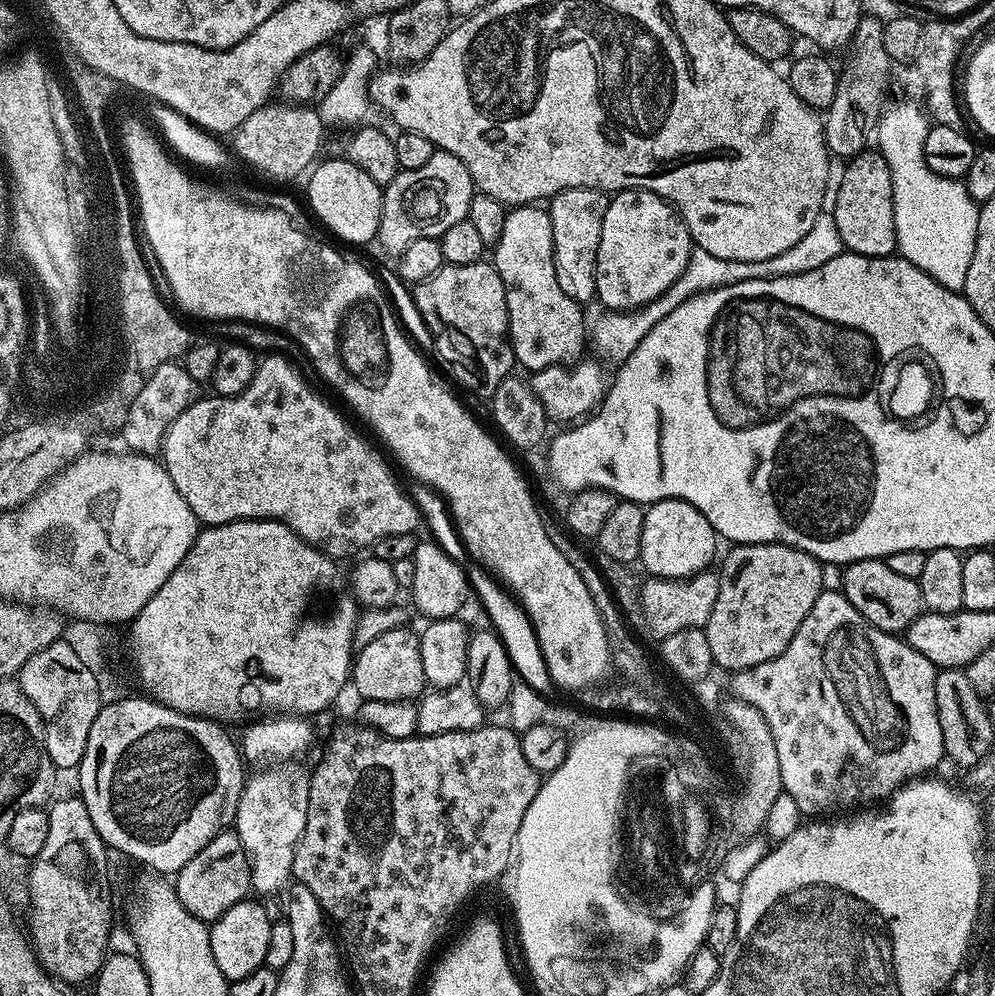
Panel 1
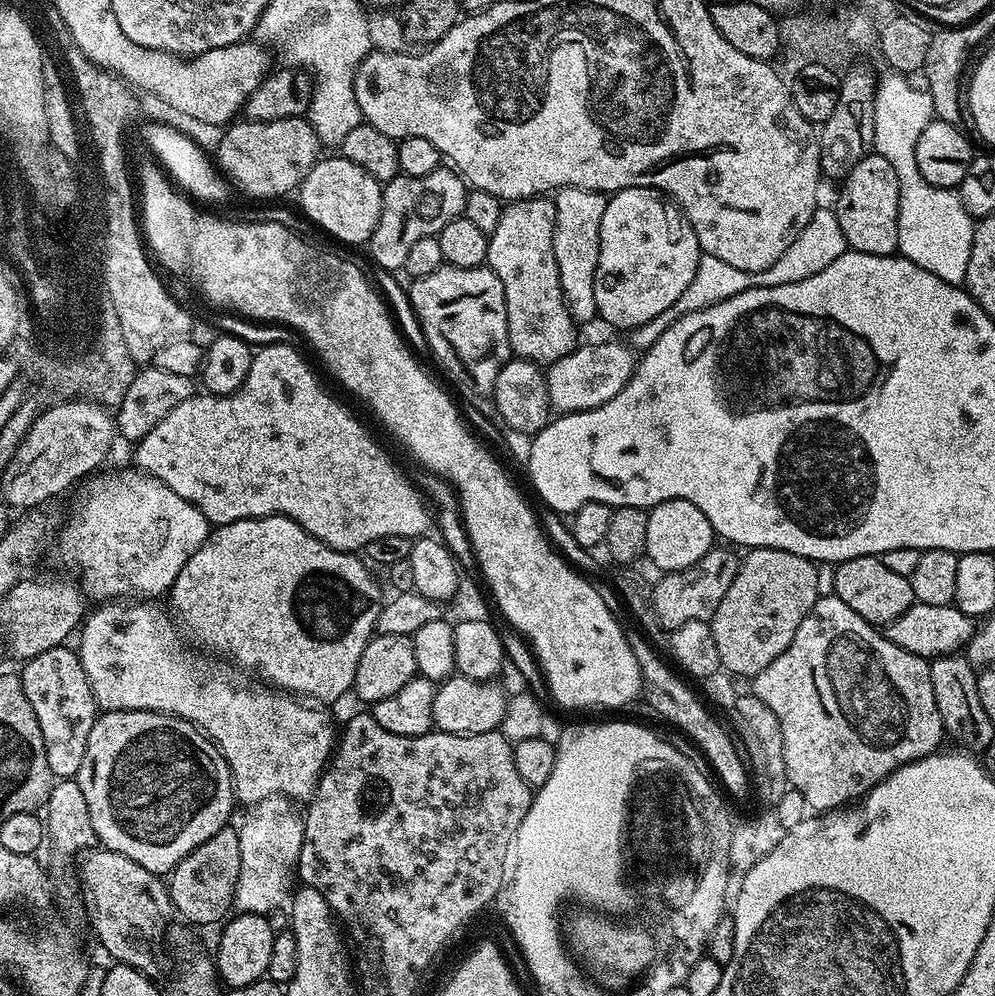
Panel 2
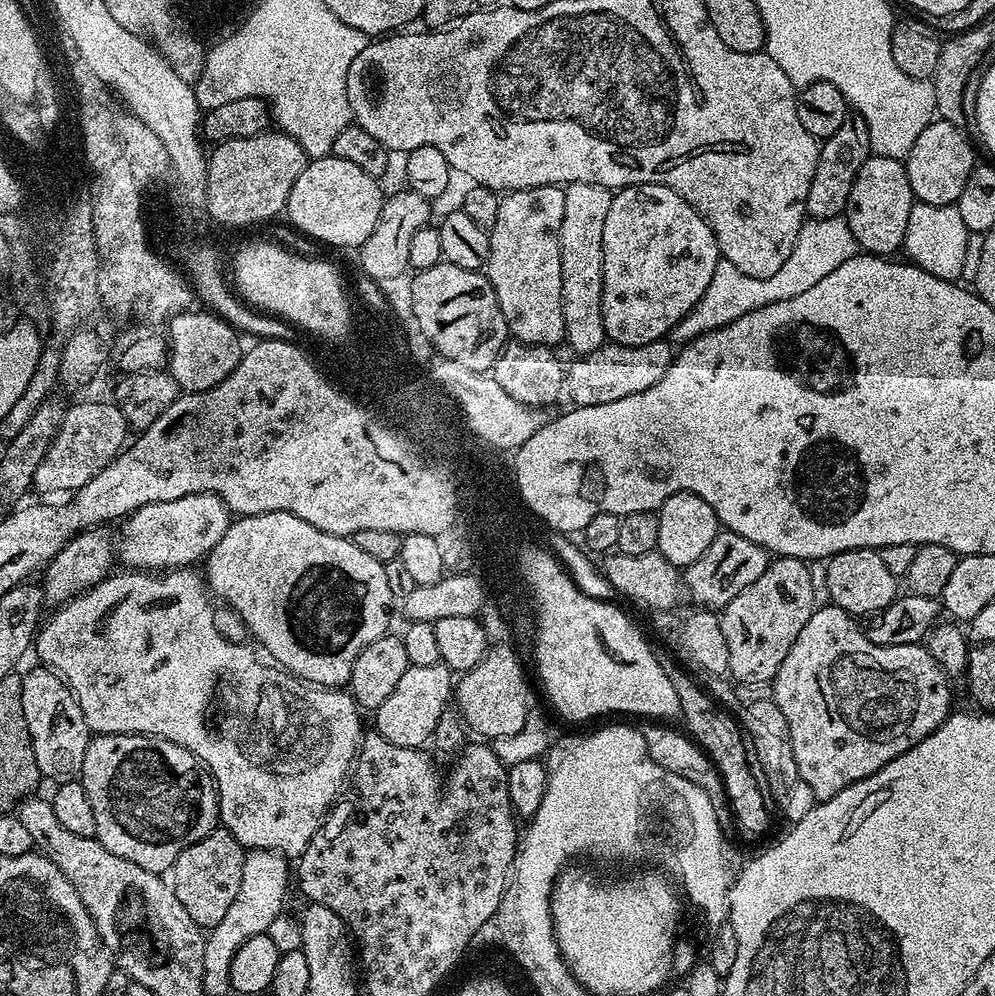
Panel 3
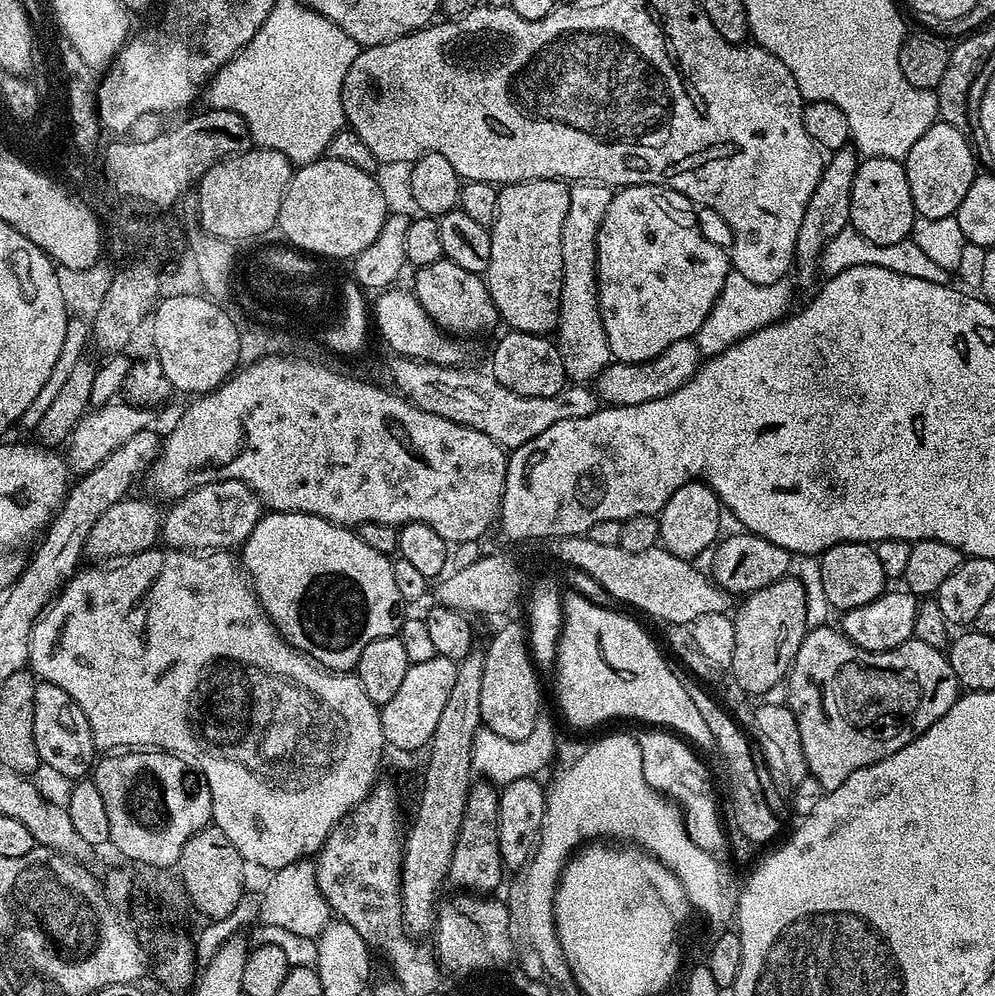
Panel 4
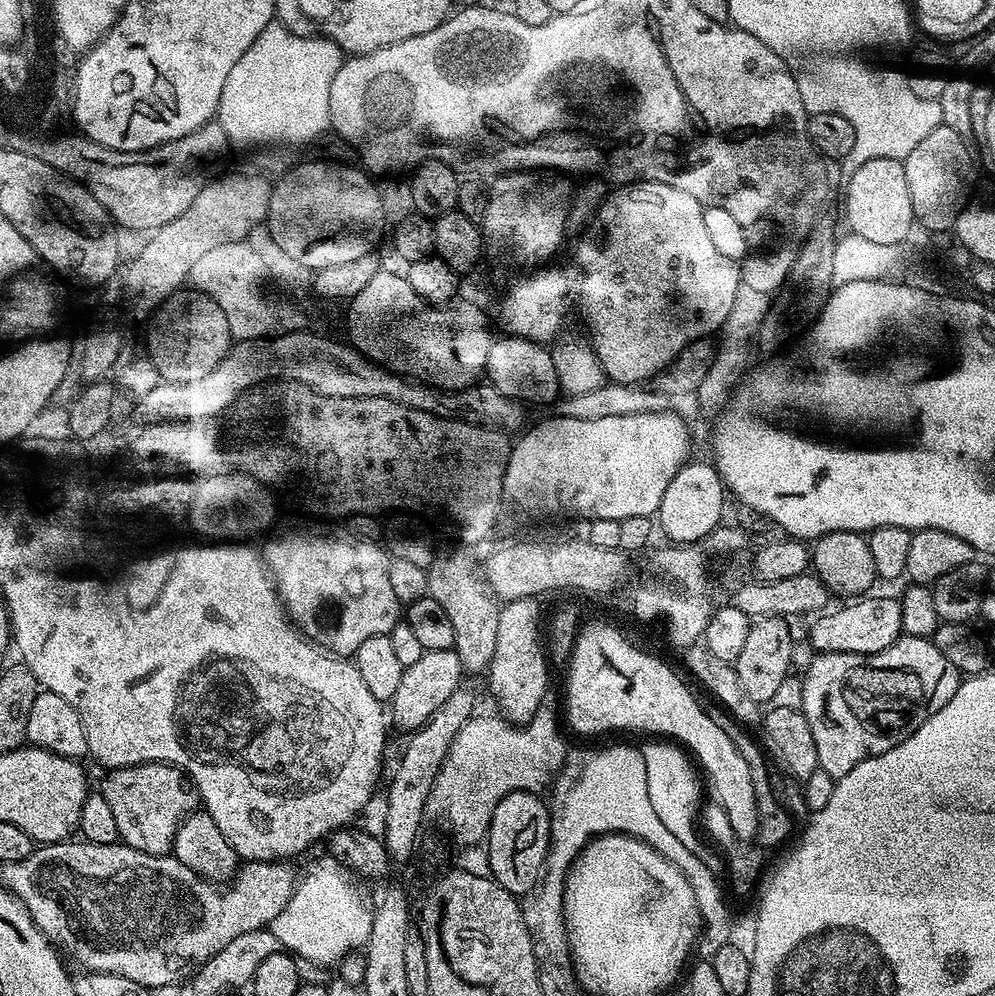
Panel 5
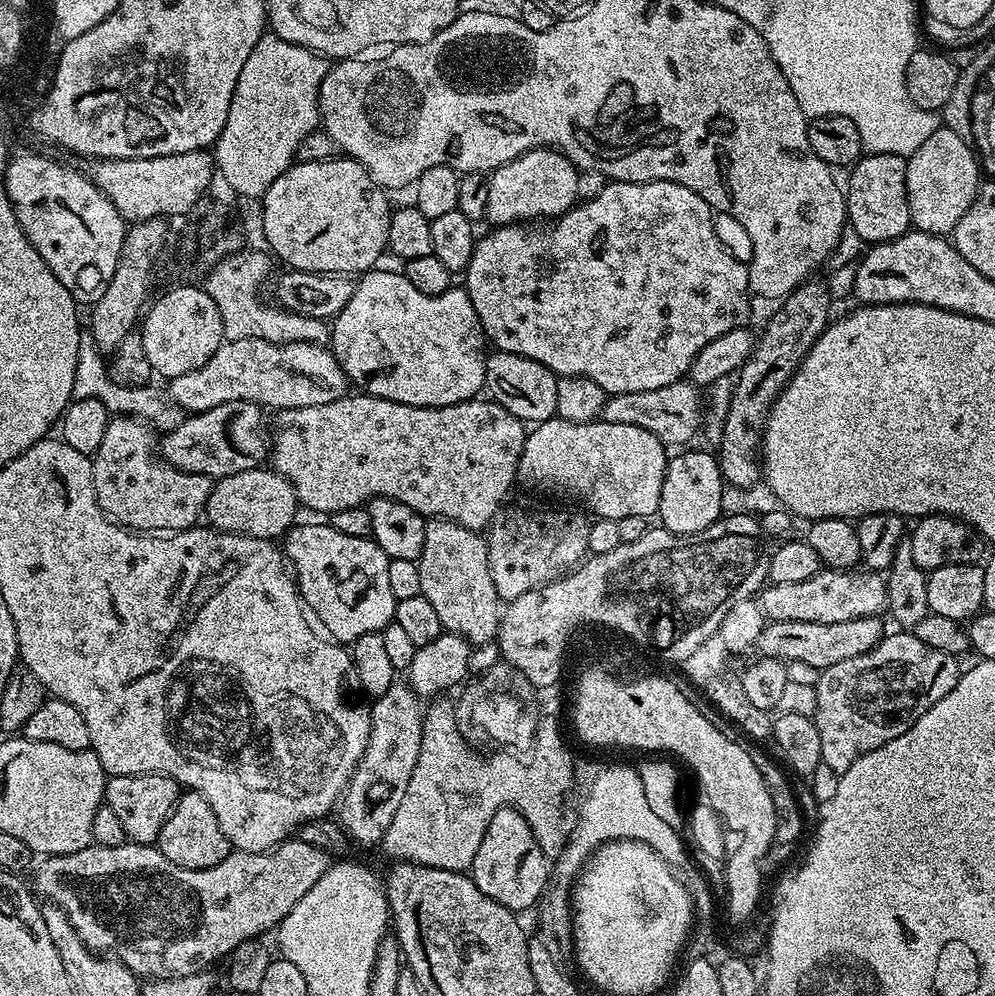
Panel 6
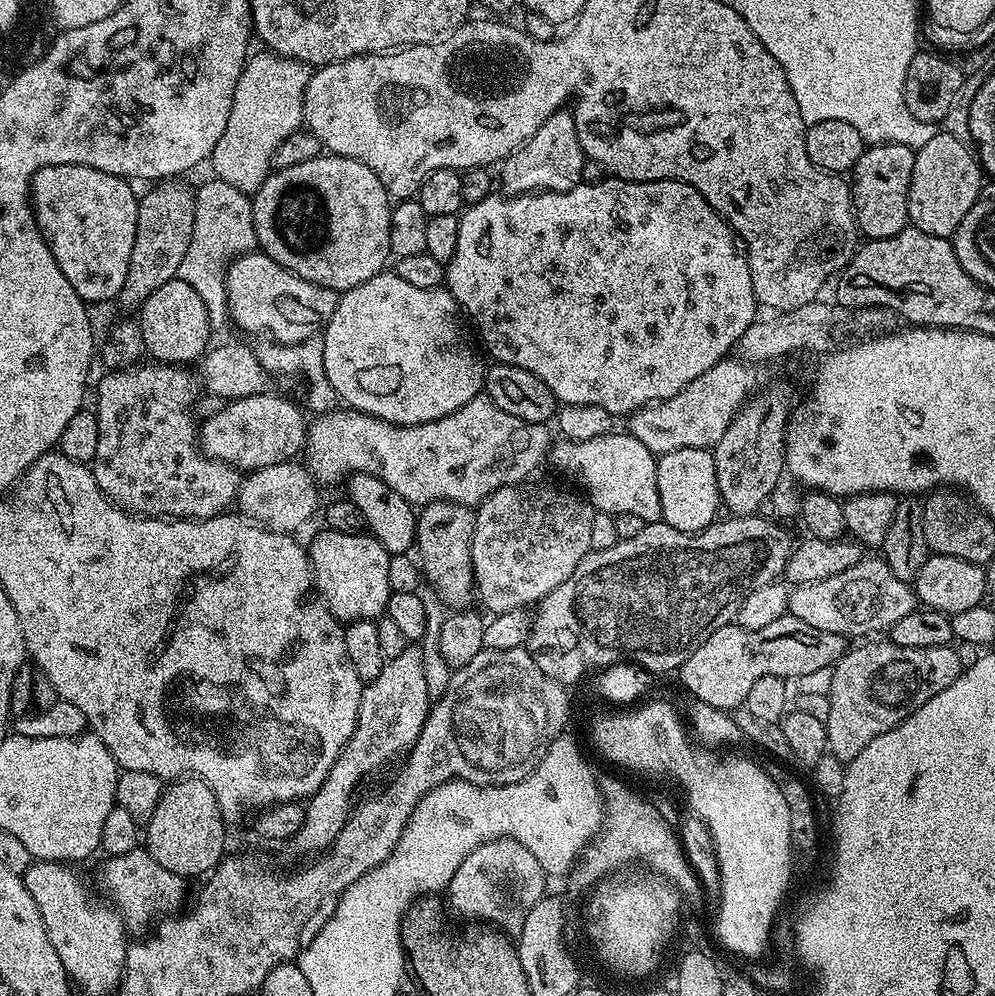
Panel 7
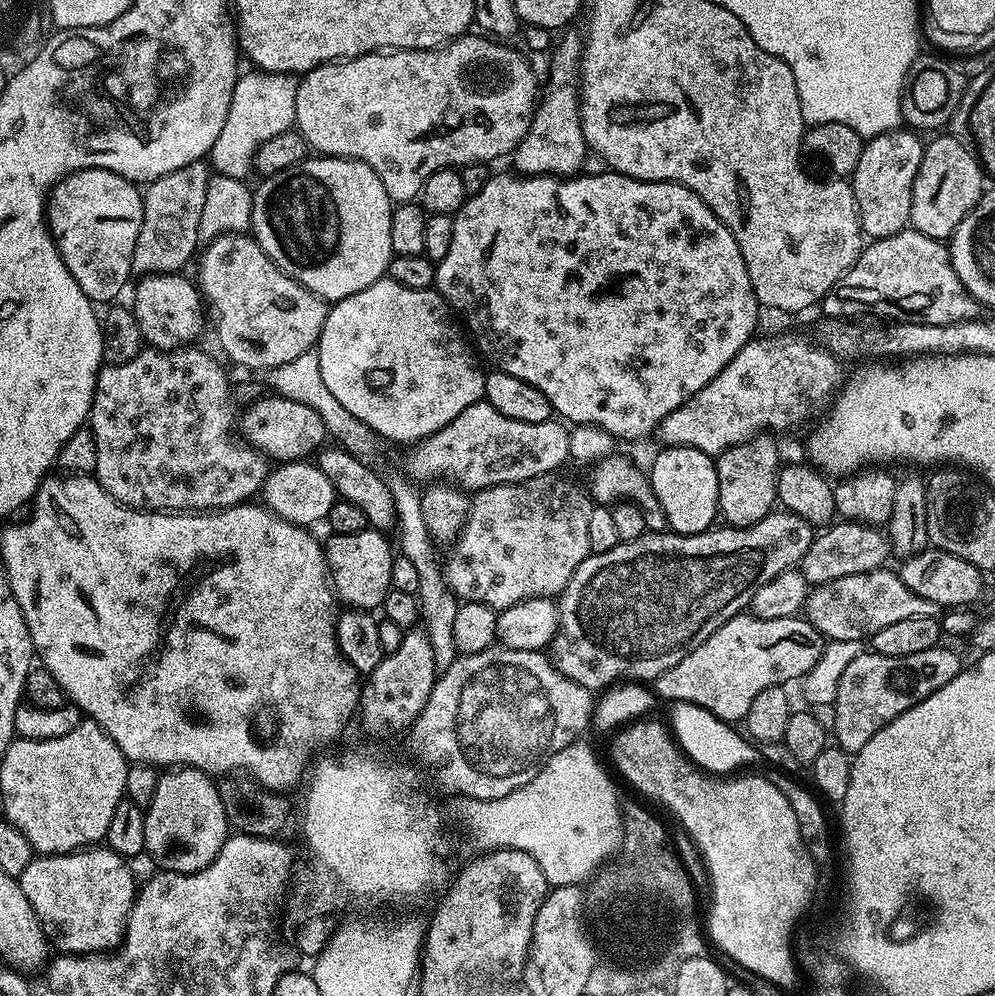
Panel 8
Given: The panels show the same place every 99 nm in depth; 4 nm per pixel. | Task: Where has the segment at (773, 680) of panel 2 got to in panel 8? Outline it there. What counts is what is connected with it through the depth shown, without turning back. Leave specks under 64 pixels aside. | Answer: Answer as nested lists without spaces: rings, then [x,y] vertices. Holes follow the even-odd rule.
[[[944,647],[922,650],[922,654],[906,654],[906,658],[890,658],[871,650],[858,654],[838,682],[832,730],[838,747],[849,754],[862,750],[862,746],[882,730],[882,726],[934,694],[934,690],[949,684],[962,671],[962,663],[958,653]]]

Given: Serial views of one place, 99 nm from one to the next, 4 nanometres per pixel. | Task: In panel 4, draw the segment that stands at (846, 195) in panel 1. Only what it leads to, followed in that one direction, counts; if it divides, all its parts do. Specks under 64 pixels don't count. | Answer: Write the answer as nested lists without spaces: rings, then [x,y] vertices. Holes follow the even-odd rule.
[[[869,156],[861,159],[850,194],[851,227],[856,228],[862,238],[878,246],[890,246],[909,239],[912,225],[917,219],[903,163],[895,156]]]

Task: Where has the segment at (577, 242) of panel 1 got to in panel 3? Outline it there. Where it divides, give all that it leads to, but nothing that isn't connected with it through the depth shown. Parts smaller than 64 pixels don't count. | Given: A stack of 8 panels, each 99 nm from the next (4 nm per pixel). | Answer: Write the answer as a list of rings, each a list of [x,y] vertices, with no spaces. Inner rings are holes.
[[[578,182],[564,188],[560,257],[562,258],[562,298],[564,299],[564,338],[576,354],[598,350],[606,342],[604,335],[604,251],[602,226],[610,211],[613,189],[597,184]]]

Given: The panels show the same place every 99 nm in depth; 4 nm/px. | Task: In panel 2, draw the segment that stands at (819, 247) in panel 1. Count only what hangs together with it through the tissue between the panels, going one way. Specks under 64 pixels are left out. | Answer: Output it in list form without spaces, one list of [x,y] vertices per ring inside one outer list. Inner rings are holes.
[[[817,207],[815,214],[806,222],[802,234],[794,238],[794,242],[789,246],[788,252],[761,272],[747,272],[738,270],[738,266],[730,266],[722,262],[722,258],[714,258],[707,254],[701,255],[700,265],[694,276],[694,282],[686,288],[682,298],[678,298],[675,306],[677,313],[697,312],[703,308],[714,306],[726,298],[734,298],[734,294],[742,294],[751,288],[765,288],[766,286],[778,286],[779,284],[789,284],[790,282],[802,282],[802,278],[810,278],[818,274],[820,270],[826,270],[834,258],[842,258],[844,252],[849,251],[847,236],[843,233],[835,211],[831,207]]]

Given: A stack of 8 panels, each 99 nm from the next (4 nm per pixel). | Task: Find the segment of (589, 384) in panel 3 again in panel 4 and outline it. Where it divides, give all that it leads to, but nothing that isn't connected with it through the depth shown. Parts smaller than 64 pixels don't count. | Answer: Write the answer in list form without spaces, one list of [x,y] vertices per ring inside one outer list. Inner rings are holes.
[[[695,339],[679,340],[666,346],[666,350],[662,350],[662,354],[652,360],[643,360],[637,364],[609,363],[596,377],[594,391],[608,406],[622,404],[634,406],[642,402],[654,402],[658,398],[669,396],[674,390],[681,388],[687,380],[691,380],[701,363],[702,353],[697,348]]]

